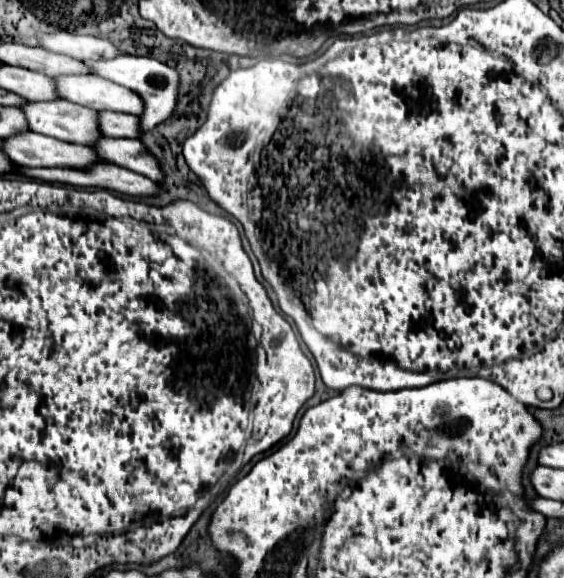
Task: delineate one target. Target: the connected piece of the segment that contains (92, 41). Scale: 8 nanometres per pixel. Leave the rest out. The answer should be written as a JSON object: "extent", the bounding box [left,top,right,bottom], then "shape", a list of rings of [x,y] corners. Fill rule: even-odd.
{"extent":[39,32,123,60],"shape":[[[71,32],[39,34],[39,40],[45,50],[65,54],[77,60],[107,60],[107,58],[117,58],[119,54],[123,54],[109,40],[95,38],[95,36],[79,36]]]}

